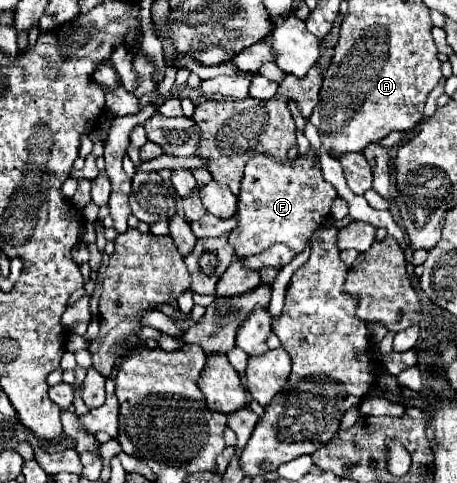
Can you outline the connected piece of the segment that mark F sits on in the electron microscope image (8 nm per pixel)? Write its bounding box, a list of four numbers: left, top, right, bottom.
[230,147,336,255]

